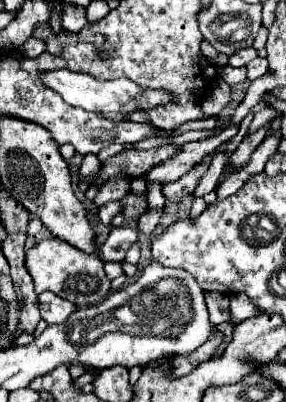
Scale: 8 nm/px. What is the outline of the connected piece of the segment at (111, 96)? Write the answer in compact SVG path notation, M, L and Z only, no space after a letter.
M66 68L42 72L40 78L42 78L42 82L46 82L46 86L56 90L66 104L80 106L88 112L122 112L122 114L130 114L138 108L152 108L152 106L158 106L158 104L166 104L170 100L170 96L166 92L162 92L162 90L144 90L142 86L130 82L128 78L96 80L96 78L90 78L88 74L72 72L72 70L66 70Z

